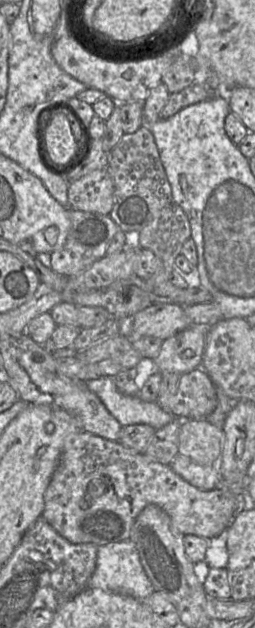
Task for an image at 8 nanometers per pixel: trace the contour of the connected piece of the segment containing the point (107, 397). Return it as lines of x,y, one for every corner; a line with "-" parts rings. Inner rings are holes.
101,376
86,381
85,385
99,397
122,427
143,423
158,430
174,418
157,401
147,402
137,395
121,393
116,387
114,378
115,376

